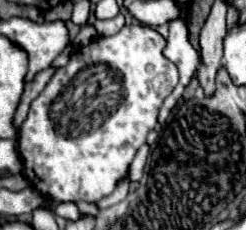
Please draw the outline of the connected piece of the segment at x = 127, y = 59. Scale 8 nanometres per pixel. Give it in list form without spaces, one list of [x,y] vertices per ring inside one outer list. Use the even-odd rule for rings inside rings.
[[[125,25],[117,35],[113,37],[95,37],[89,45],[77,49],[73,55],[71,55],[71,61],[57,69],[55,75],[51,77],[51,81],[47,83],[47,87],[41,91],[41,95],[31,103],[31,109],[29,109],[29,117],[27,121],[21,125],[19,129],[19,137],[17,137],[17,143],[19,143],[19,153],[23,157],[23,163],[25,163],[25,179],[29,181],[31,187],[35,187],[45,199],[49,197],[53,203],[67,203],[67,201],[99,201],[101,197],[113,193],[115,185],[127,177],[127,171],[129,171],[129,165],[137,153],[137,149],[145,143],[145,137],[147,133],[155,127],[157,123],[157,111],[163,103],[163,99],[173,91],[173,87],[177,85],[179,81],[179,75],[177,75],[177,67],[163,57],[163,47],[165,47],[165,39],[155,31],[155,29],[149,29],[145,25]]]

